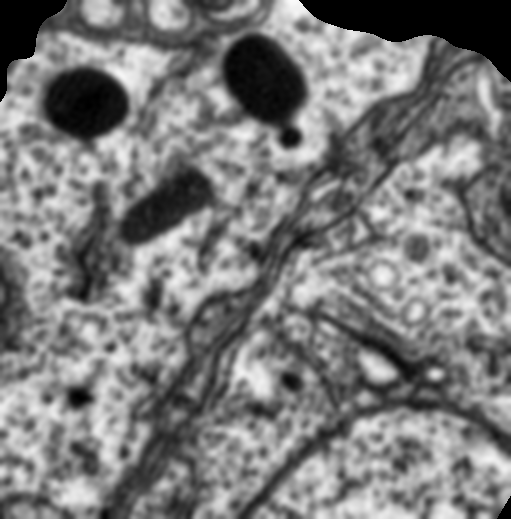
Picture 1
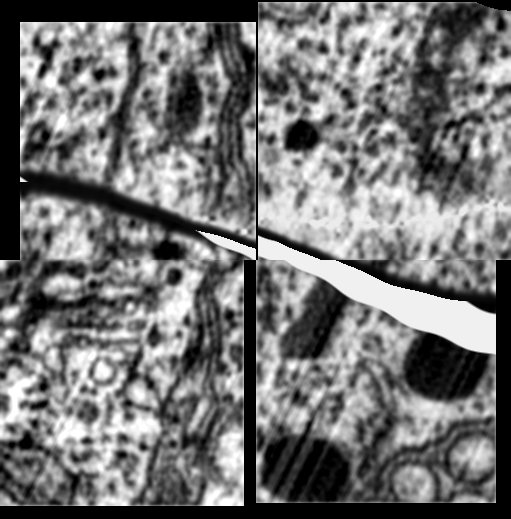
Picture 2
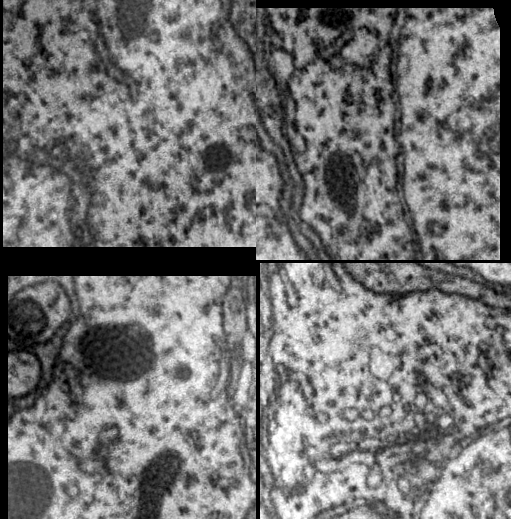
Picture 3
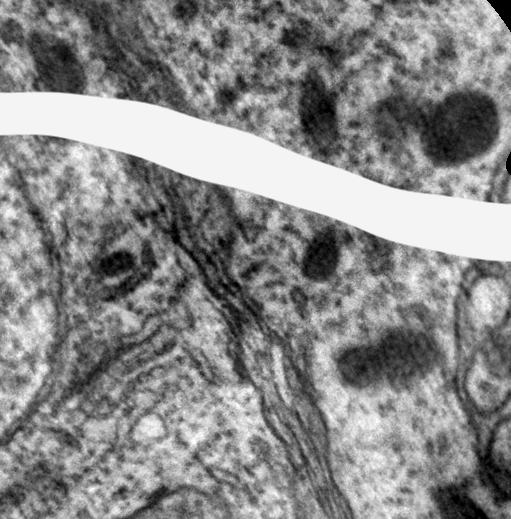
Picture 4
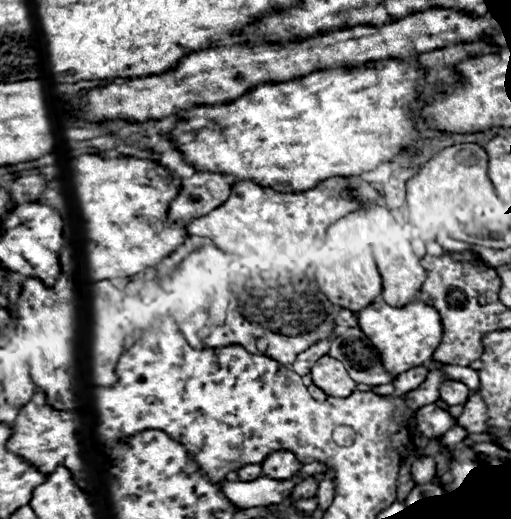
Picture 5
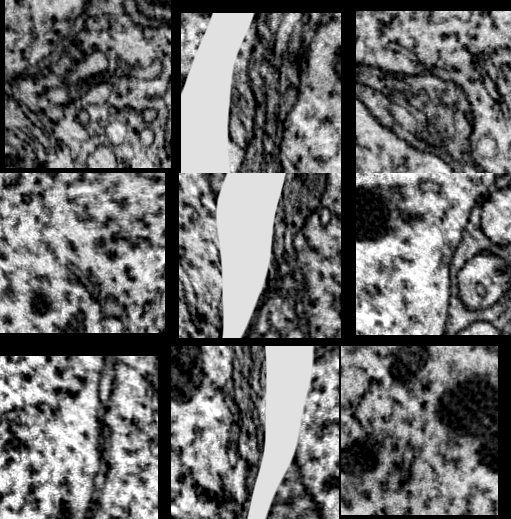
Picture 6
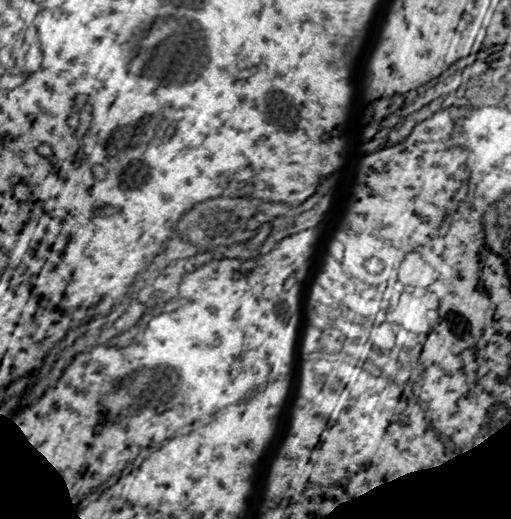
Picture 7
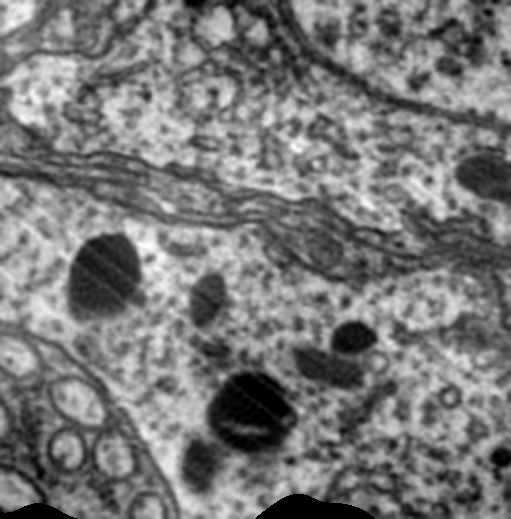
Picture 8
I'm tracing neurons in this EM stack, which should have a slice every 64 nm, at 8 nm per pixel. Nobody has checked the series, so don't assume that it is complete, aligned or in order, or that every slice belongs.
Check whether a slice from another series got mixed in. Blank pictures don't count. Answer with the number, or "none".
5

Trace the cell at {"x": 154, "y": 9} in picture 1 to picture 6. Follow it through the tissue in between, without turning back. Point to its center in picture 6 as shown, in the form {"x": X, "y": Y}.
{"x": 503, "y": 219}

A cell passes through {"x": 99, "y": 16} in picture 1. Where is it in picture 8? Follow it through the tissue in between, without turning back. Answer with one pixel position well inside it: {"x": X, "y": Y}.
{"x": 113, "y": 454}

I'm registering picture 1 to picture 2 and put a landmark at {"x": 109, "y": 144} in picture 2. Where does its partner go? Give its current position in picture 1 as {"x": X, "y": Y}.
{"x": 251, "y": 517}

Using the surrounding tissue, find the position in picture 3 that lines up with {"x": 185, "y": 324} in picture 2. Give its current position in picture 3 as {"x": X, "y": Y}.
{"x": 275, "y": 447}

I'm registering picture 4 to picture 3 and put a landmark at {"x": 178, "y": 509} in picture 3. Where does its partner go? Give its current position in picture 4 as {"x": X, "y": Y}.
{"x": 292, "y": 228}

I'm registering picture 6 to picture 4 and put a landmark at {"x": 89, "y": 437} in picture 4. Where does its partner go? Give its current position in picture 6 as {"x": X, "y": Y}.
{"x": 59, "y": 135}

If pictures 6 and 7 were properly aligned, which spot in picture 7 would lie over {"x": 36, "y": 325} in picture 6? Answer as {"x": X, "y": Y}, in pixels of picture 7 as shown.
{"x": 157, "y": 173}

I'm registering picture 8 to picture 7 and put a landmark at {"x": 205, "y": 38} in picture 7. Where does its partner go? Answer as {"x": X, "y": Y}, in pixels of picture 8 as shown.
{"x": 218, "y": 402}

